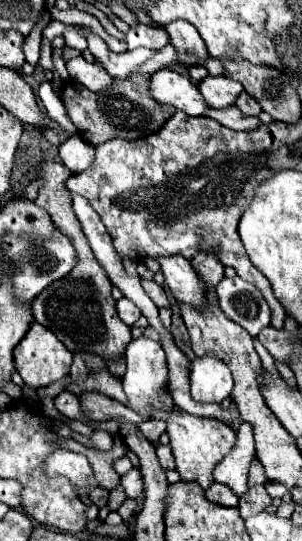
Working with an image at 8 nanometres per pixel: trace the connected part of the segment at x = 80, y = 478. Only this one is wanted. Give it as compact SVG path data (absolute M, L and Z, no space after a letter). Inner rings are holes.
M55 449L53 453L49 453L43 465L43 471L49 477L59 477L59 475L67 477L79 497L89 495L95 487L99 487L89 459L69 449Z

